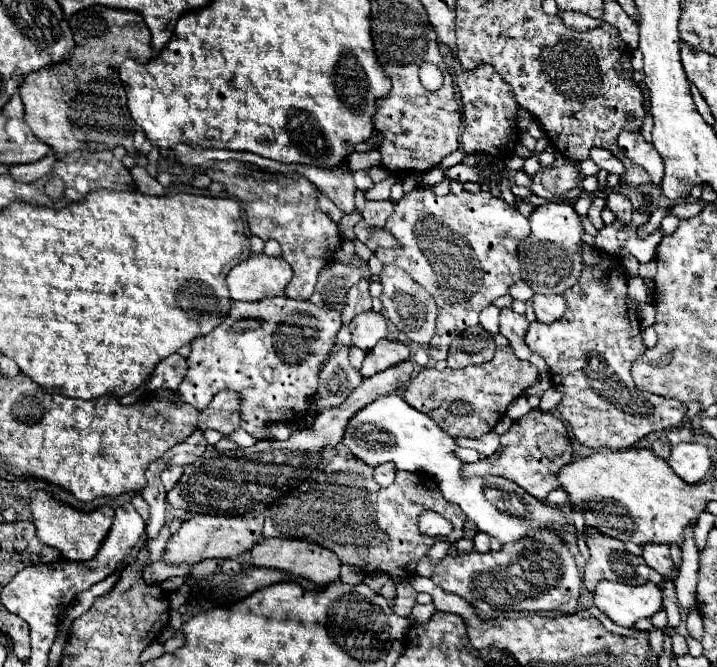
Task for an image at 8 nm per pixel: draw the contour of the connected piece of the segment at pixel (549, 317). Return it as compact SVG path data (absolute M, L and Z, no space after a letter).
M534 294L532 298L532 308L536 314L536 320L542 324L552 324L558 318L564 316L566 312L566 302L562 296L544 296L544 294Z

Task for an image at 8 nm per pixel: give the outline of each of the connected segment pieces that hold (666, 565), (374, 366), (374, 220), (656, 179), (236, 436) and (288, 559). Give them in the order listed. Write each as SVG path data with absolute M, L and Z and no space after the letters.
M644 544L642 548L644 548L642 558L646 560L646 564L650 568L654 568L658 574L670 578L672 570L674 570L674 564L670 558L670 546L667 544Z
M384 338L384 340L380 340L380 344L376 344L376 348L366 352L366 360L360 368L360 374L366 378L366 376L386 370L402 360L408 360L408 358L410 358L410 348L404 342Z
M390 200L386 202L366 202L366 214L364 214L364 220L370 224L370 226L376 226L376 228L384 228L388 216L392 214L394 210L394 204Z
M622 130L618 136L618 146L620 150L638 166L642 166L652 182L658 186L662 176L664 176L664 164L662 164L662 156L658 154L658 150L654 148L652 142L646 142L642 132L630 132L630 130Z
M238 428L236 432L232 432L230 438L232 438L234 442L238 442L238 446L252 446L252 444L258 442L254 436L248 436L248 432L244 432L242 428Z
M270 538L270 540L262 540L256 548L250 550L250 562L256 568L276 568L276 570L284 570L292 576L300 576L306 578L318 586L326 586L330 582L336 582L340 578L340 560L338 556L328 550L328 548L320 548L318 544L306 542L306 540L292 540L292 538Z

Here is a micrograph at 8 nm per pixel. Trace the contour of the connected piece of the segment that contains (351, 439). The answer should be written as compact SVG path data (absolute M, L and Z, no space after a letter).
M398 394L380 396L372 404L356 412L348 422L342 444L356 458L364 460L370 466L394 462L398 470L426 472L438 478L436 482L444 498L458 504L468 520L478 526L480 532L496 538L500 544L514 544L516 540L524 540L524 536L532 536L532 532L538 532L540 528L552 528L552 532L556 532L556 526L562 530L562 536L576 536L576 530L568 526L566 512L560 506L550 506L542 500L532 498L518 484L496 476L462 478L462 462L454 456L454 438L448 436L426 414L408 406L408 402Z

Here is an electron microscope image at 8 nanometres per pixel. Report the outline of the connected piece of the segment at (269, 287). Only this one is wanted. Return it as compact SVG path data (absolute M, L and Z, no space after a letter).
M250 254L248 260L242 260L228 272L226 284L234 300L262 300L282 296L290 278L292 268L288 268L286 260L266 254Z

